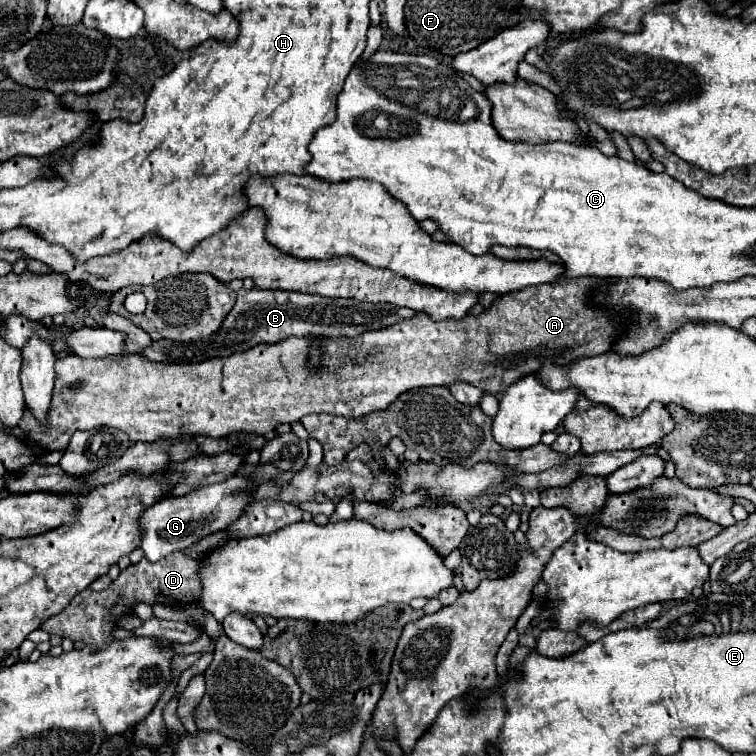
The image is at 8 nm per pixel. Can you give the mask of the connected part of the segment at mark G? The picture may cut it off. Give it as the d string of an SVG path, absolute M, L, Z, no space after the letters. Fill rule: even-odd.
M232 476L220 484L210 484L198 490L192 490L184 496L170 496L160 500L158 504L150 506L142 514L142 550L148 556L150 562L158 562L160 558L184 550L190 544L202 540L204 536L210 536L226 526L230 522L234 524L246 506L252 502L252 492L256 488L250 480L242 476Z

